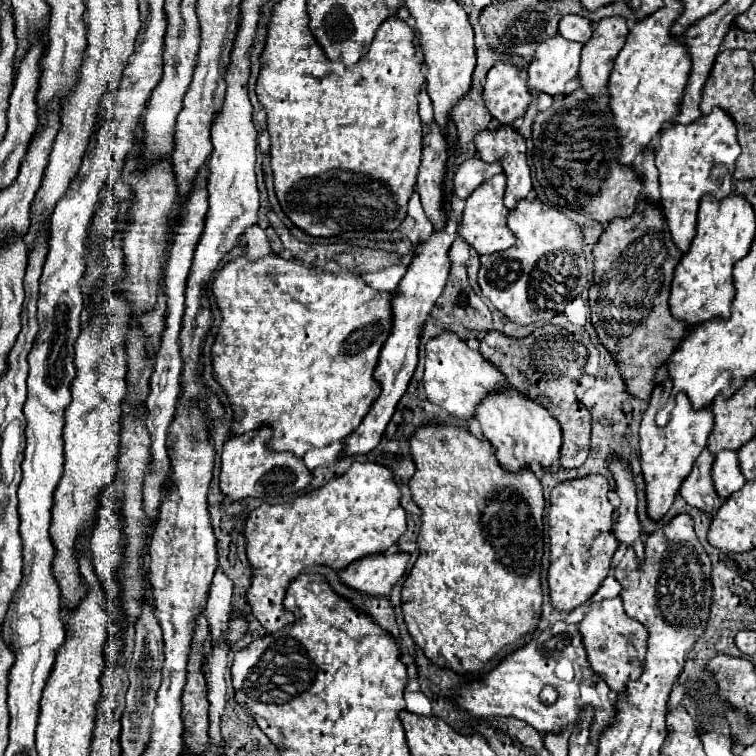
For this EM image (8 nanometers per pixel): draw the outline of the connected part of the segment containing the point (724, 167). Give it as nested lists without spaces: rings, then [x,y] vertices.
[[[714,108],[692,124],[672,124],[660,132],[660,146],[656,150],[656,168],[660,172],[660,204],[666,216],[672,240],[686,252],[696,234],[698,204],[704,194],[714,194],[718,200],[732,192],[734,162],[740,154],[736,140],[736,122],[722,110]]]

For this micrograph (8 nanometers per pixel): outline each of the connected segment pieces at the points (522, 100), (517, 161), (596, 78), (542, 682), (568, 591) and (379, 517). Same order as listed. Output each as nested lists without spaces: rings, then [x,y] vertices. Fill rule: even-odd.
[[[496,62],[490,68],[486,84],[484,84],[484,100],[492,118],[496,118],[500,124],[512,124],[516,118],[522,118],[526,114],[532,102],[532,94],[526,84],[526,74],[528,72],[524,68],[518,68],[512,62]]]
[[[500,126],[496,130],[482,130],[476,134],[474,144],[478,156],[486,162],[502,160],[504,174],[508,178],[504,206],[514,208],[520,198],[526,198],[532,190],[530,166],[526,158],[526,140],[512,126]]]
[[[622,16],[604,18],[594,24],[592,38],[582,48],[580,82],[590,96],[602,92],[608,86],[608,78],[618,52],[628,36],[628,22]]]
[[[556,622],[550,630],[548,642],[542,642],[542,634],[528,642],[524,648],[516,650],[514,654],[506,656],[498,668],[484,674],[482,680],[464,686],[456,694],[456,702],[460,708],[470,712],[472,716],[486,718],[486,716],[514,716],[528,722],[542,734],[558,734],[566,728],[578,724],[584,706],[594,708],[594,718],[590,724],[590,738],[600,736],[606,728],[612,726],[616,720],[614,702],[608,698],[610,688],[600,676],[594,674],[590,668],[586,648],[582,642],[582,634],[578,624],[564,624]],[[544,686],[552,686],[558,692],[558,700],[554,704],[544,704],[540,700],[540,692]]]
[[[590,474],[584,478],[574,478],[560,482],[550,494],[550,568],[548,568],[548,586],[550,600],[558,610],[574,610],[586,602],[602,584],[610,572],[610,558],[618,548],[618,540],[612,532],[612,504],[608,502],[608,482],[600,474]]]
[[[352,462],[346,474],[332,478],[318,490],[288,504],[262,504],[252,510],[244,534],[246,554],[256,572],[246,598],[260,624],[268,632],[290,624],[284,596],[290,582],[306,566],[328,564],[340,570],[362,556],[386,552],[396,544],[406,532],[406,510],[400,498],[402,492],[390,468],[378,462]]]

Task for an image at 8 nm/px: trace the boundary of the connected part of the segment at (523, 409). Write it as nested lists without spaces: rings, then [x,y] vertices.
[[[508,386],[494,396],[488,396],[476,412],[476,420],[480,422],[484,436],[496,450],[496,458],[500,466],[508,472],[520,472],[530,468],[530,462],[538,462],[542,468],[558,468],[560,450],[562,450],[562,428],[556,418],[546,412],[540,404],[530,398],[524,398],[516,388]]]

